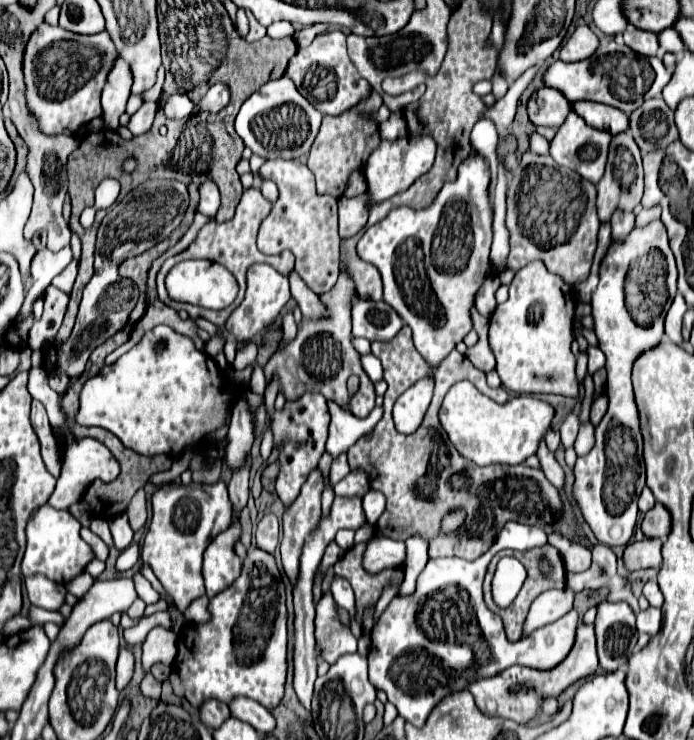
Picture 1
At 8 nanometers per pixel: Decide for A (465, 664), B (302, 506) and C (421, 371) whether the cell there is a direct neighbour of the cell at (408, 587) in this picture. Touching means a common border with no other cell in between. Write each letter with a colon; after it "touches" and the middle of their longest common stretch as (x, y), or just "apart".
A: touches (416, 581)
B: apart
C: touches (423, 538)

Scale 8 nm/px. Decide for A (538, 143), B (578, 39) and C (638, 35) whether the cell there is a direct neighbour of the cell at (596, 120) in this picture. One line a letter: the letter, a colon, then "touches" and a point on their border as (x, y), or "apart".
A: apart
B: apart
C: apart

